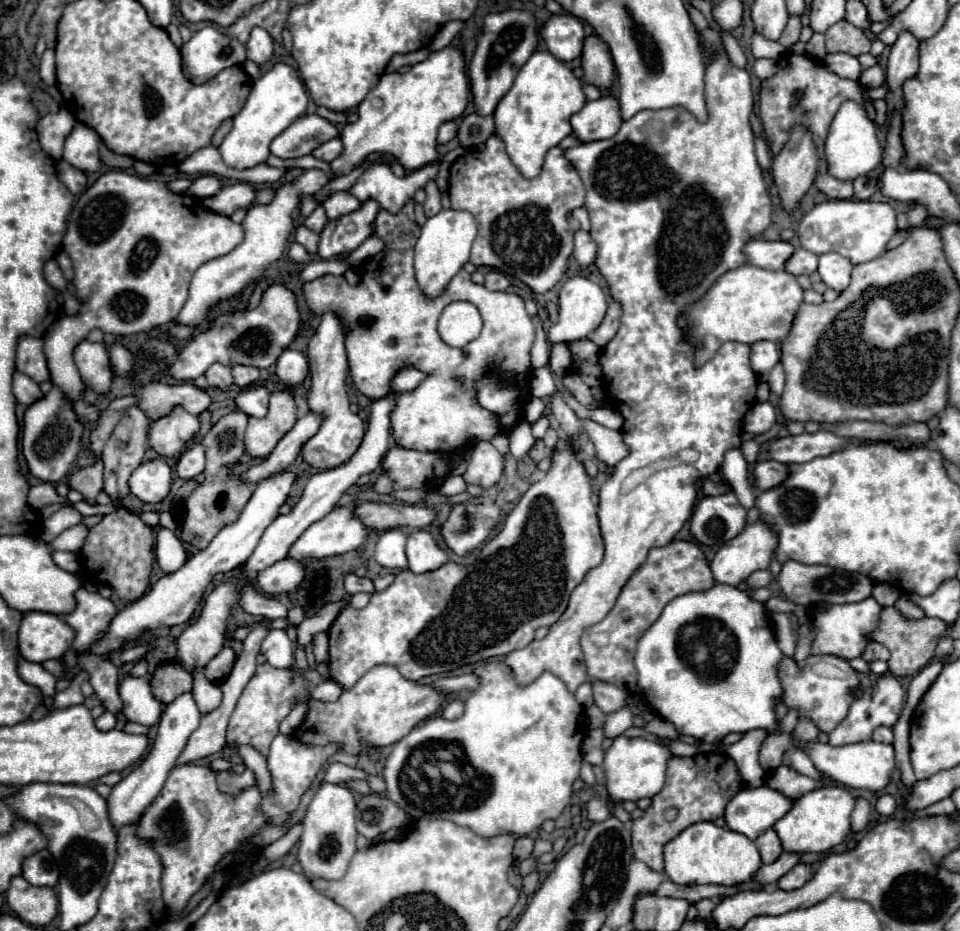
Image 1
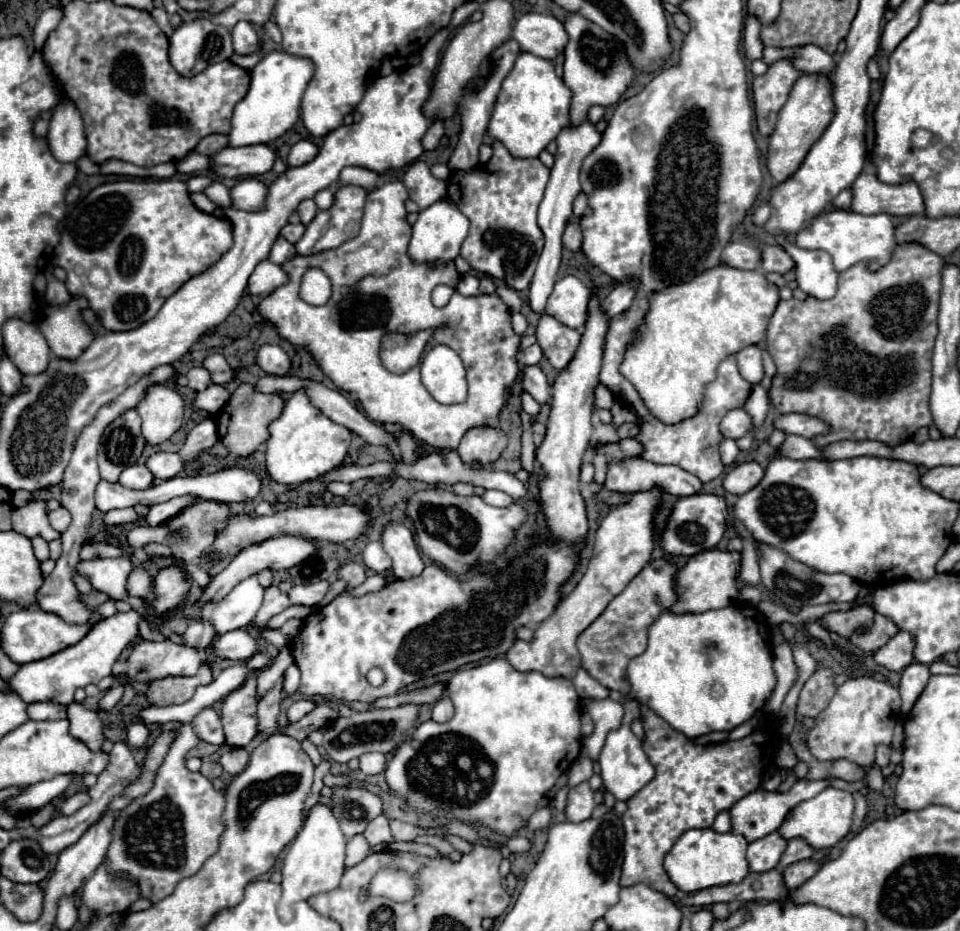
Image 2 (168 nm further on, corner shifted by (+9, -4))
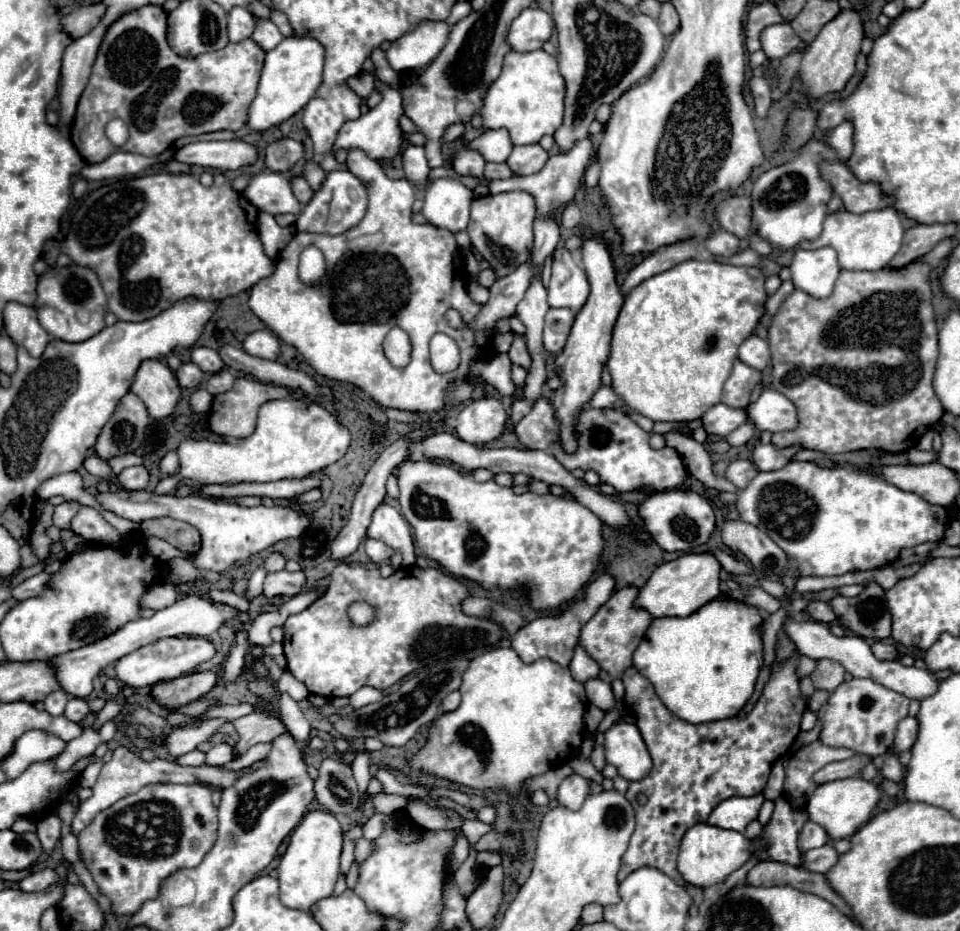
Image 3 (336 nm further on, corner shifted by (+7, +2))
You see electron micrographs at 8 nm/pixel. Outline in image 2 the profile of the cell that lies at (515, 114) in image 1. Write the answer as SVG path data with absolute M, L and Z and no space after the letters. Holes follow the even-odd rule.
M519 53L513 69L501 83L487 133L501 141L513 157L537 157L569 125L569 101L571 89L555 75L551 61Z

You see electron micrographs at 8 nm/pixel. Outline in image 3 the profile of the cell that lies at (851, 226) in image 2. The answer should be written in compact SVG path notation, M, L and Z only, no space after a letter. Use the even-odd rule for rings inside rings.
M885 207L885 209L879 209L879 211L867 211L867 213L861 213L861 215L855 215L855 213L849 213L849 211L841 209L841 211L829 213L825 217L823 233L815 241L803 241L799 247L801 249L819 249L819 247L829 245L829 247L833 247L837 251L839 265L843 269L851 269L851 271L877 271L877 269L883 269L883 267L889 265L889 261L893 259L893 255L901 247L901 239L903 239L903 227L901 227L901 221L899 221L895 209Z

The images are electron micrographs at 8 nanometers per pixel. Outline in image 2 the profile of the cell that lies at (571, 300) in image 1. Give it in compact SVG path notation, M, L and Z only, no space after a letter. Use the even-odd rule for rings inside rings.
M567 275L559 279L553 293L547 299L545 313L557 317L563 325L579 329L587 321L587 303L591 299L591 289L585 287L577 277Z

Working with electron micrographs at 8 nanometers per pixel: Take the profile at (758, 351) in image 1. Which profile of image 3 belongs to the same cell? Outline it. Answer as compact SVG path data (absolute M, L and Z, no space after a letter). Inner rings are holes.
M757 335L747 337L739 347L739 359L743 363L747 363L749 367L757 369L757 371L763 371L767 367L767 361L769 361L769 345L767 345L767 341L763 341Z

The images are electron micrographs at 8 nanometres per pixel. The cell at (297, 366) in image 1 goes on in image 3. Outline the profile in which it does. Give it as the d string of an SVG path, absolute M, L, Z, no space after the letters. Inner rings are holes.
M255 331L255 333L247 335L247 339L243 341L243 349L249 355L277 361L281 355L281 341L271 331Z

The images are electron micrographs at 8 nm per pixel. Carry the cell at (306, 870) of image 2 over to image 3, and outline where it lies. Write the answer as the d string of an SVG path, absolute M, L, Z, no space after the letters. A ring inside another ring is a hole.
M309 811L299 827L291 833L285 855L281 857L279 891L285 907L307 911L315 901L329 897L333 893L335 881L339 877L339 857L343 847L343 829L335 815L329 811Z

